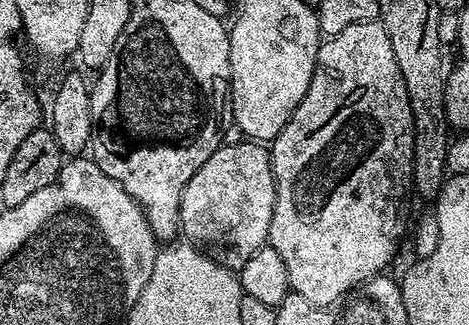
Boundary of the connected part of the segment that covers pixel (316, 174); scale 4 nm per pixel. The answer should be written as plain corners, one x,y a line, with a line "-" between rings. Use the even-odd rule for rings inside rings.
372,19
359,25
347,25
343,33
328,36
322,42
311,85
307,85
307,93
303,101
299,101
287,125
272,140
269,160
273,170
275,205
271,213
268,246
273,247
283,259
292,294
303,297
316,307
331,307
360,283
366,283
386,270
385,266
397,255
397,242
405,231
401,214
405,211
405,198
411,195
413,186
413,114
411,101
407,97
407,85
403,85
403,73
399,73
399,61
395,61
395,53
391,49
391,37
387,37
387,29
381,22

